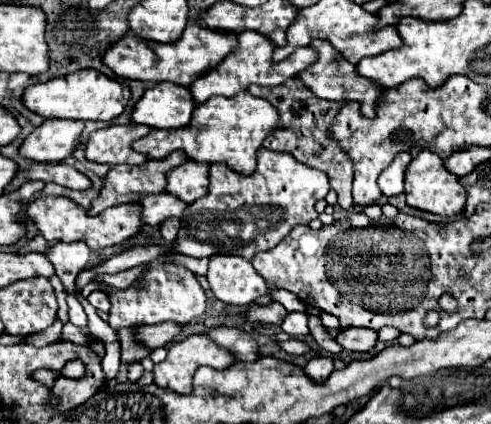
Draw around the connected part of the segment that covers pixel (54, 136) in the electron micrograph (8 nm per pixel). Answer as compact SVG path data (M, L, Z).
M46 120L20 146L20 154L34 162L62 162L68 158L84 130L78 120Z

